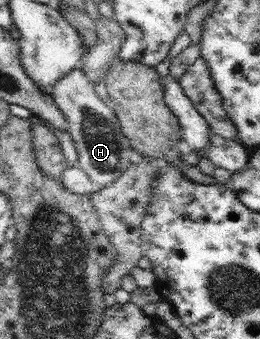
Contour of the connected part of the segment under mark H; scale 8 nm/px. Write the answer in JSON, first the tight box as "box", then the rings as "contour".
{"box":[51,67,134,187],"contour":[[[76,67],[53,85],[51,93],[55,105],[69,121],[66,131],[71,134],[77,148],[77,167],[89,176],[95,187],[116,181],[132,165],[130,158],[134,150],[127,137],[124,137],[119,119],[110,104],[97,95],[95,83],[80,67]]]}

